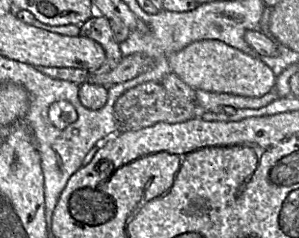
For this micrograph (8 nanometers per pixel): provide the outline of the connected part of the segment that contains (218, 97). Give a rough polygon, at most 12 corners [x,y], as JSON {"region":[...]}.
{"region":[[275,87],[261,97],[195,90],[201,110],[217,106],[258,109],[279,98]]}

